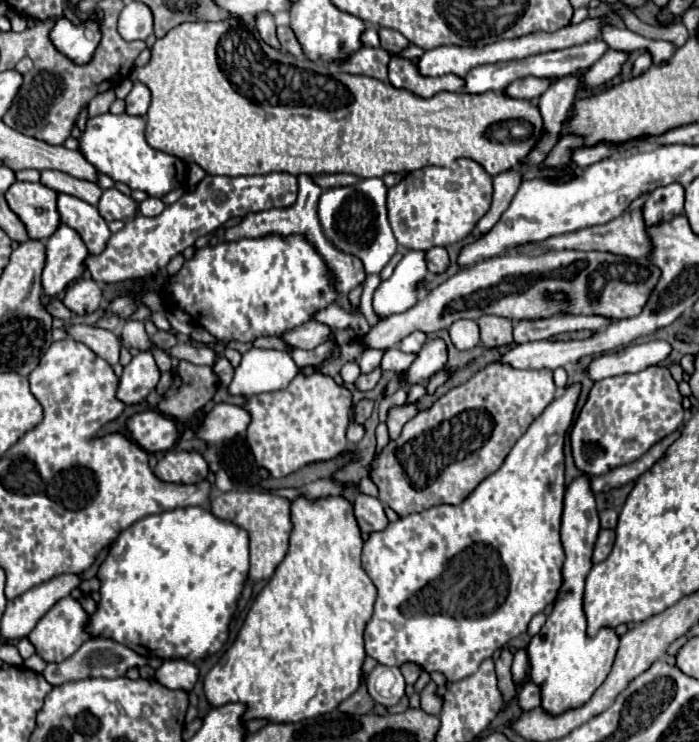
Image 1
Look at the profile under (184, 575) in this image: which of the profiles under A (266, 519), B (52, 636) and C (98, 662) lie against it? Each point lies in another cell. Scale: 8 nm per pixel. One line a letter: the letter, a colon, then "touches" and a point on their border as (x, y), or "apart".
A: touches (241, 528)
B: touches (85, 626)
C: touches (120, 644)

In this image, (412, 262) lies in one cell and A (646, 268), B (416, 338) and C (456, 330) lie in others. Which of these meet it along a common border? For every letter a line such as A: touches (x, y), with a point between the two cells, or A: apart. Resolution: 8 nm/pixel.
A: touches (404, 310)
B: apart
C: apart

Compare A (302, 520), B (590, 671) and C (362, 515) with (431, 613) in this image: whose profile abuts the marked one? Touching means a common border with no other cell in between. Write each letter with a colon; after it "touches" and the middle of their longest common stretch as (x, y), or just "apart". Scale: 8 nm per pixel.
A: touches (375, 599)
B: touches (561, 544)
C: touches (380, 530)

